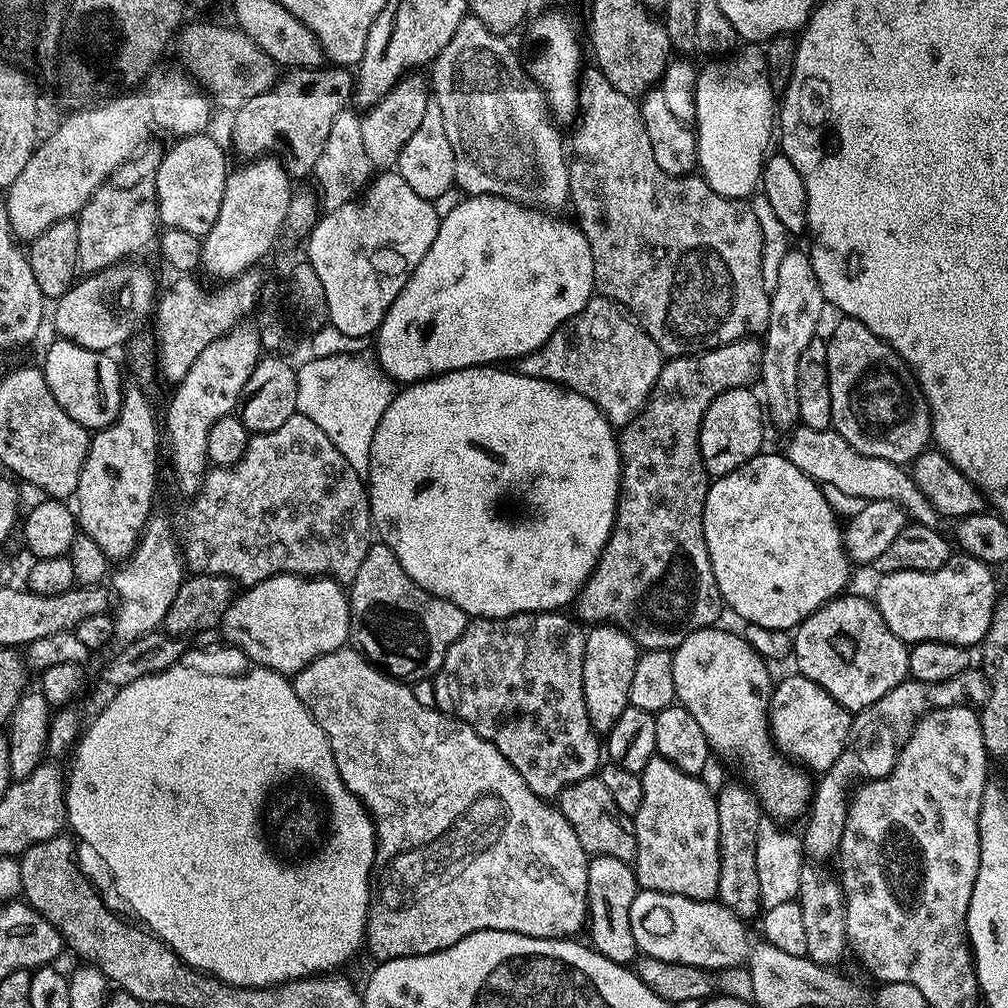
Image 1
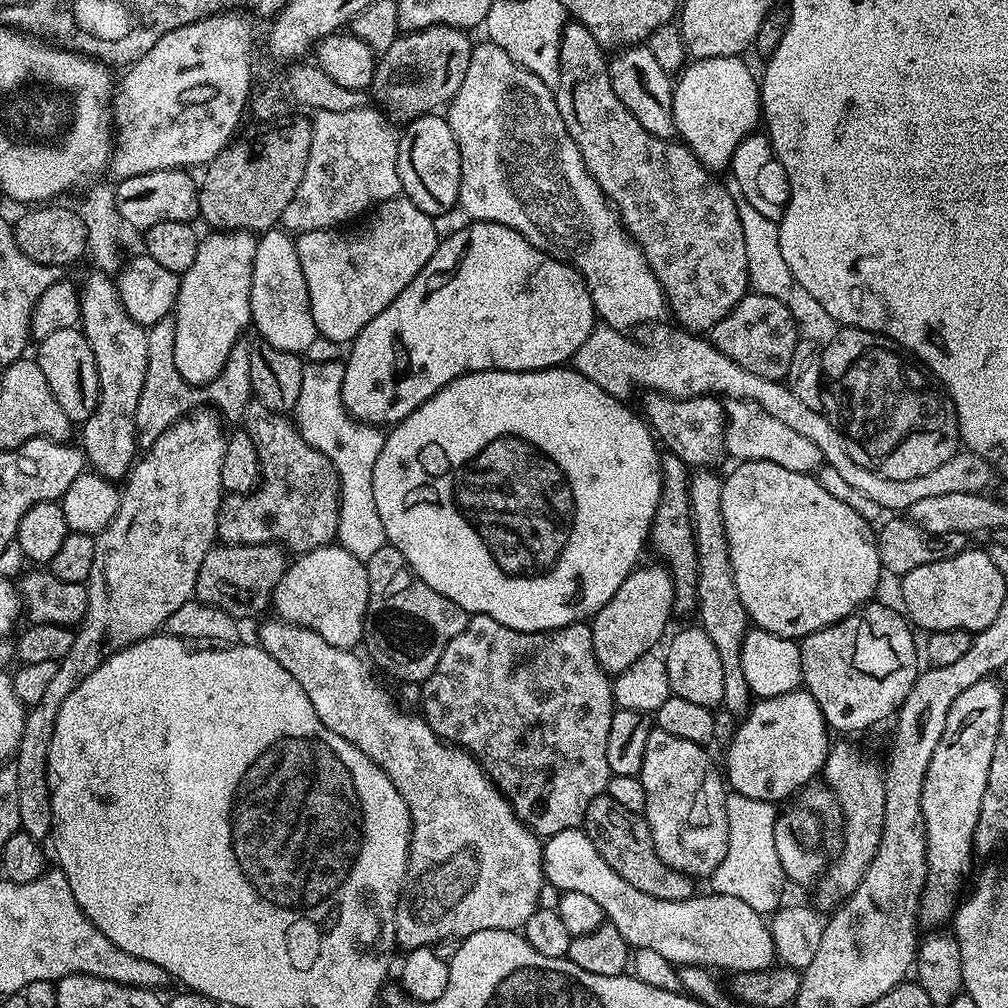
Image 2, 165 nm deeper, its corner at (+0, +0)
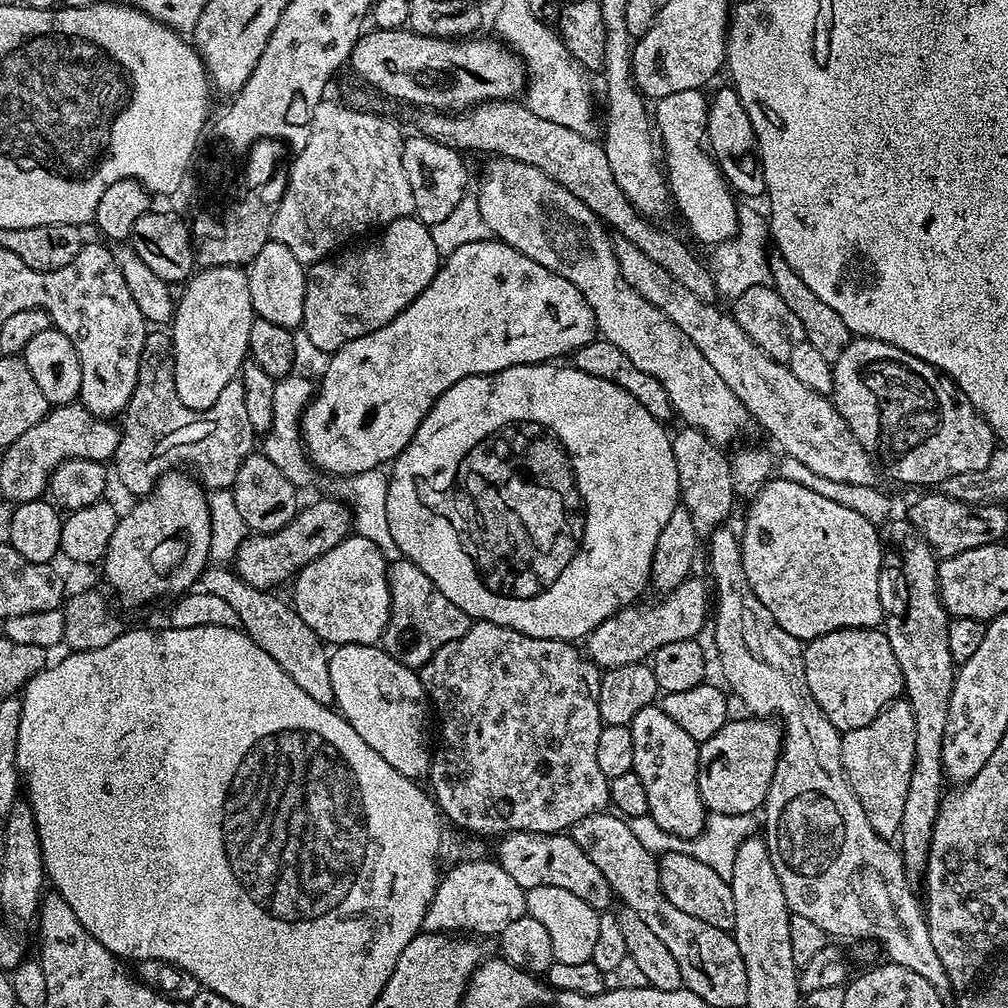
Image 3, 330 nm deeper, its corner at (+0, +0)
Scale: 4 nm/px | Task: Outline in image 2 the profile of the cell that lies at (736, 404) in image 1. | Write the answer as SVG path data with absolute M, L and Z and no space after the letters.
M660 392L643 393L639 411L646 417L659 443L671 455L680 457L689 466L716 466L720 455L725 455L724 447L724 404L715 395L691 396L683 400L677 396L663 396Z

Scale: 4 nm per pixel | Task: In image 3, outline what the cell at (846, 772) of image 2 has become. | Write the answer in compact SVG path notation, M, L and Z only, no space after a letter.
M897 698L866 726L858 726L858 730L850 730L840 737L842 742L842 766L848 784L854 790L858 802L862 802L862 810L866 810L866 819L879 836L892 838L899 833L902 826L902 813L906 810L906 790L910 790L910 774L914 766L916 753L916 715L907 699Z

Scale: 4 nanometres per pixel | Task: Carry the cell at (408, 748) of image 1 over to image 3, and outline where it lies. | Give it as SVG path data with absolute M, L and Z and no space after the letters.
M209 566L200 575L199 587L215 597L224 598L227 605L238 614L241 619L241 629L255 644L262 646L310 698L319 704L333 703L332 687L330 686L329 653L323 640L318 639L314 630L298 618L295 608L287 599L279 600L275 591L267 588L250 586L240 575L228 566Z

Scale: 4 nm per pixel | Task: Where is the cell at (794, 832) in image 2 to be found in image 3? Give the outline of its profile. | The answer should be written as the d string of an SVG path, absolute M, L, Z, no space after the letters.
M721 526L715 528L712 535L707 537L706 552L708 548L708 562L712 570L712 576L716 579L716 588L714 584L714 624L716 620L716 656L720 659L720 668L724 671L723 683L736 691L736 696L749 708L749 713L755 714L760 718L772 718L777 716L779 723L782 725L784 734L784 744L780 747L780 758L778 766L774 770L774 778L770 782L770 790L764 799L764 807L762 815L762 832L766 837L767 846L775 870L777 870L778 879L782 884L782 891L786 896L789 910L792 916L801 916L802 918L810 918L810 922L822 926L822 930L829 938L840 938L836 936L864 936L860 938L871 938L877 945L878 943L884 947L884 952L889 961L893 964L906 964L910 970L914 970L914 974L922 974L922 978L926 978L926 982L930 982L930 986L934 986L934 990L938 990L942 994L949 991L950 985L946 970L942 970L942 961L938 959L938 954L934 950L933 944L930 943L930 930L928 923L924 917L922 900L919 895L906 882L906 870L904 869L904 859L900 857L899 851L895 847L892 848L885 837L879 836L874 830L874 826L870 826L870 821L866 819L866 810L862 810L862 802L858 802L858 798L854 794L854 790L848 784L848 779L844 773L842 766L842 742L841 732L834 726L834 722L830 722L830 718L826 718L826 714L822 714L822 706L818 706L818 702L814 702L814 694L810 694L810 686L806 686L806 674L804 673L804 649L801 641L795 640L790 634L786 634L786 630L782 630L782 626L778 626L778 622L774 622L774 614L770 614L770 610L766 610L766 606L762 606L762 602L758 602L758 594L754 594L754 590L750 590L750 582L746 578L746 566L742 566L742 550L740 549L740 536L729 526Z

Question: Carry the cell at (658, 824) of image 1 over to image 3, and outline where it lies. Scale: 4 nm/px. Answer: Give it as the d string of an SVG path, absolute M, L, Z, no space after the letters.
M655 703L647 704L638 714L634 714L630 725L630 738L634 738L634 766L632 771L642 778L642 786L646 789L646 798L650 801L648 815L658 822L662 829L671 835L690 840L699 836L708 820L709 811L704 807L702 794L698 792L698 758L700 744L682 726L677 726L670 714L666 714Z

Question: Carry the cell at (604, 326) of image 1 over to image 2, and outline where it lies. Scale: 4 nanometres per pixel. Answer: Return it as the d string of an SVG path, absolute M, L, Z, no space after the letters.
M603 322L597 323L596 327L592 329L590 338L586 338L586 342L582 342L582 346L578 346L578 350L572 355L571 367L582 373L586 378L590 378L590 382L594 382L594 386L602 386L602 390L606 390L606 394L621 398L628 398L628 395L635 388L640 388L639 390L660 392L663 396L677 396L683 400L691 396L706 396L725 392L725 397L728 400L749 400L754 402L758 406L762 406L762 410L766 410L766 414L778 418L778 422L782 422L784 425L790 426L790 430L802 434L802 438L810 438L810 442L814 442L814 446L818 446L821 461L827 467L833 468L852 489L858 490L858 494L870 498L870 502L878 502L881 510L888 514L907 513L908 508L914 502L919 502L921 498L938 498L938 494L987 493L991 489L988 487L992 484L992 476L994 477L992 464L986 462L986 458L967 450L957 450L947 462L942 462L942 466L936 467L935 470L929 470L928 473L921 474L918 478L906 478L905 480L886 478L874 470L866 470L866 466L858 466L858 462L854 462L854 458L850 458L850 450L846 450L846 442L842 438L842 434L832 425L827 415L820 408L804 405L795 396L794 390L788 388L787 383L771 380L770 378L761 378L758 374L750 374L750 370L746 370L746 366L726 358L726 354L718 351L712 345L711 340L703 335L693 334L676 326L671 327L654 329L652 337L648 340L648 348L643 348L638 341L631 340L628 337L631 335L627 331L611 328L609 324Z

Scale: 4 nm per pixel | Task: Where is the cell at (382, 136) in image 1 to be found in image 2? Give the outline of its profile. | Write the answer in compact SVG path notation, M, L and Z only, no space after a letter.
M435 24L417 32L404 32L397 36L390 50L379 53L371 91L381 100L389 113L397 112L403 118L415 118L443 109L458 94L470 54L474 47L469 33L462 28Z

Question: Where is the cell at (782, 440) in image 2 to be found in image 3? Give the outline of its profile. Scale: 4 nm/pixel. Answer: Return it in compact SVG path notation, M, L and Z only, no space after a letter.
M503 158L489 159L489 164L484 168L484 177L480 180L480 192L475 193L478 208L482 210L482 218L486 221L489 233L503 244L514 246L526 258L538 262L538 266L546 266L546 270L554 270L566 282L578 286L582 298L591 306L596 315L596 327L599 335L605 340L614 342L638 370L646 370L658 382L662 382L662 390L666 390L668 401L677 417L684 419L683 423L690 428L697 428L706 434L714 443L728 446L731 440L740 436L740 431L750 424L750 417L746 406L738 402L734 390L722 382L718 370L706 362L702 350L682 334L682 330L660 308L655 308L638 290L634 290L620 273L616 246L613 237L604 221L599 220L570 190L566 190L554 178L550 178L542 170L518 160Z

